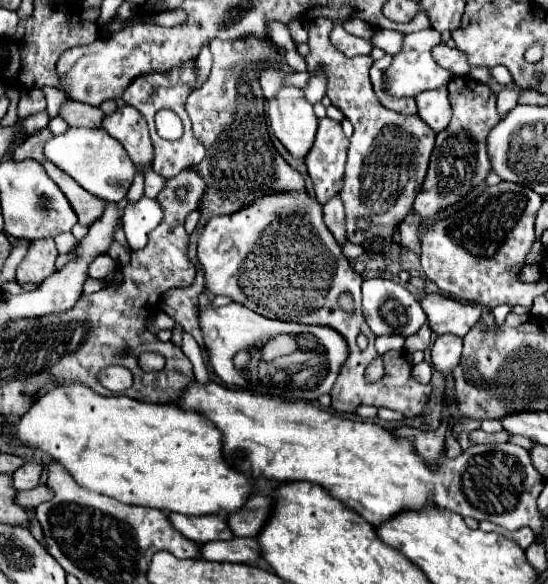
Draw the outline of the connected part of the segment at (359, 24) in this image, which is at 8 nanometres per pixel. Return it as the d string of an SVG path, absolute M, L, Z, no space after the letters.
M349 19L349 21L343 23L343 27L345 27L347 33L357 35L357 37L363 37L363 39L371 39L371 35L373 35L373 27L369 27L361 19Z

